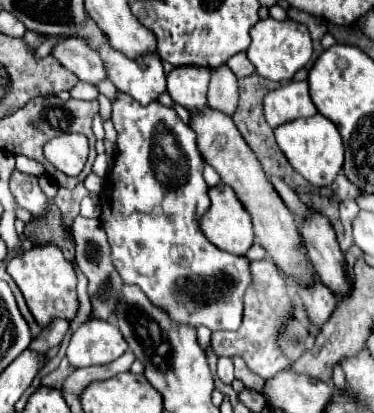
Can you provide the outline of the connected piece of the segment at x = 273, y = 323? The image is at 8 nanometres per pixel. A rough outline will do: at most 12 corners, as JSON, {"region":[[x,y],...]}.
{"region":[[270,258],[252,262],[242,326],[212,334],[216,356],[242,356],[268,380],[280,354],[288,284]]}

